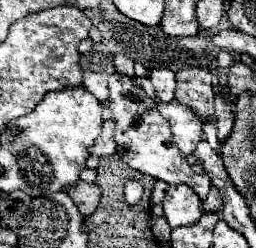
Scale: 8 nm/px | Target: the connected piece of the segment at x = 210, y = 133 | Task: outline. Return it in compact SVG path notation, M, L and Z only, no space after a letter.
M203 121L203 131L205 131L205 141L207 141L217 153L221 153L221 145L219 145L219 139L217 139L215 123L213 123L213 121Z

